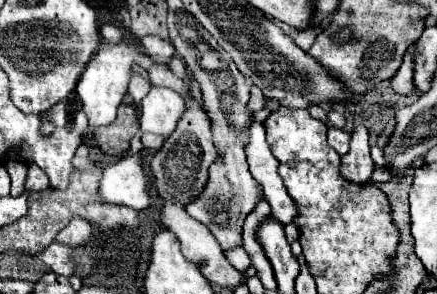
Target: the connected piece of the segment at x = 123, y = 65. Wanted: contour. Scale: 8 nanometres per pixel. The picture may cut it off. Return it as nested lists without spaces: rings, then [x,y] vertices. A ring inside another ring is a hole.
[[[123,39],[123,43],[119,45],[111,45],[107,41],[101,43],[99,51],[93,55],[93,59],[89,61],[87,69],[83,71],[79,83],[77,83],[77,95],[83,103],[83,111],[89,119],[89,125],[85,129],[87,135],[91,135],[97,127],[103,127],[103,125],[109,125],[115,121],[115,115],[117,115],[117,107],[121,105],[125,93],[127,93],[127,85],[129,85],[129,77],[131,77],[131,65],[133,63],[139,63],[147,73],[149,78],[155,85],[163,85],[163,87],[169,87],[173,91],[177,91],[185,101],[187,101],[188,90],[185,87],[185,83],[175,77],[171,73],[171,69],[167,65],[159,65],[159,63],[153,63],[147,55],[143,55],[137,45],[129,43],[127,39]],[[101,107],[101,109],[99,109]]]

